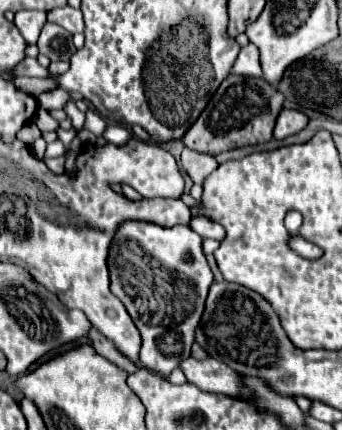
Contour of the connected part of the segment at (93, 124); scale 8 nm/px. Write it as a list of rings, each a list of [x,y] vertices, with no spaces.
[[[88,108],[88,110],[85,113],[86,120],[84,124],[84,129],[91,131],[93,134],[99,136],[105,131],[105,128],[107,127],[107,124],[105,120],[97,115],[92,108]]]

